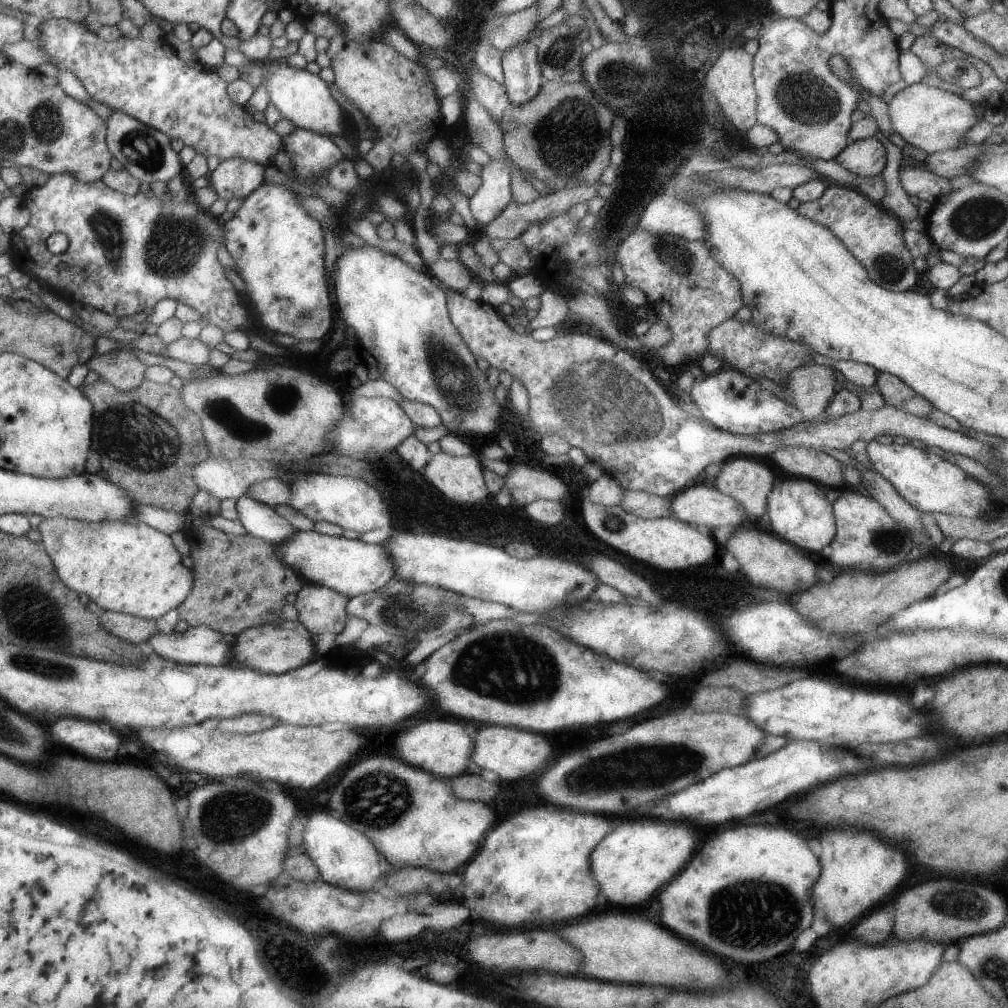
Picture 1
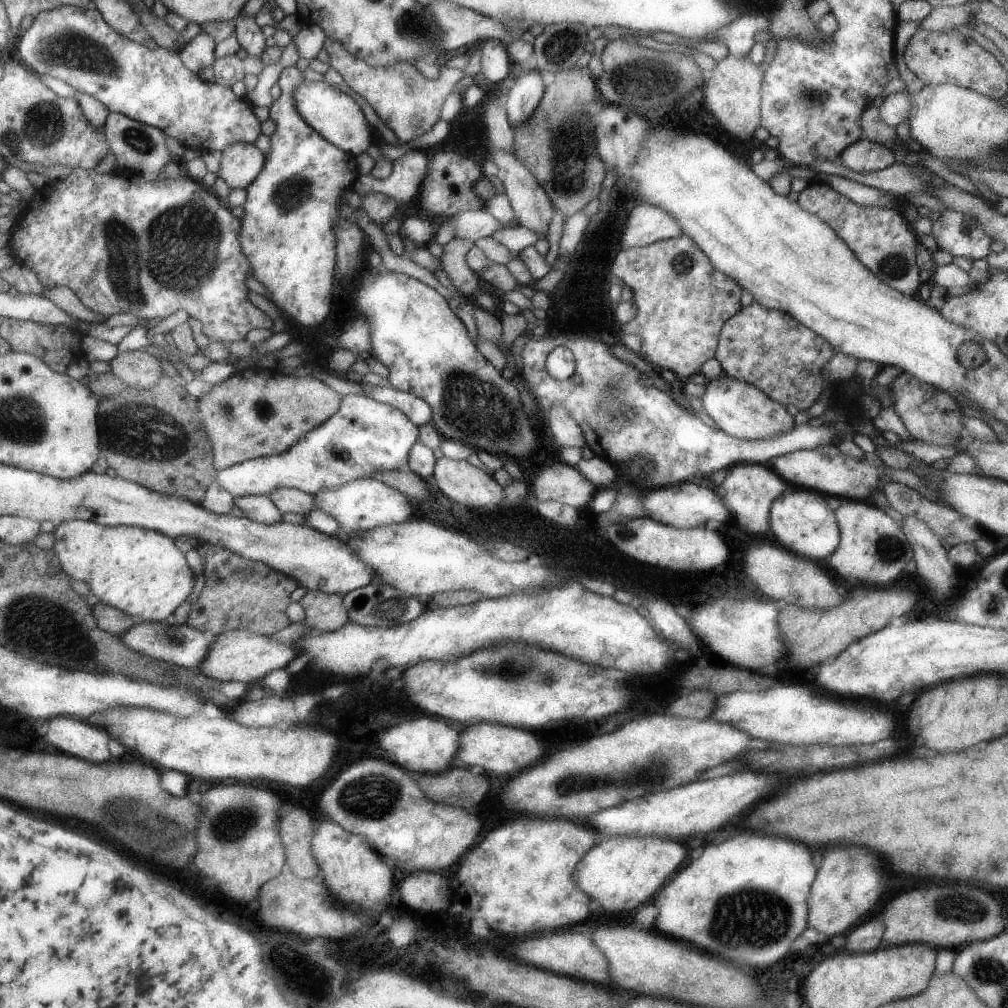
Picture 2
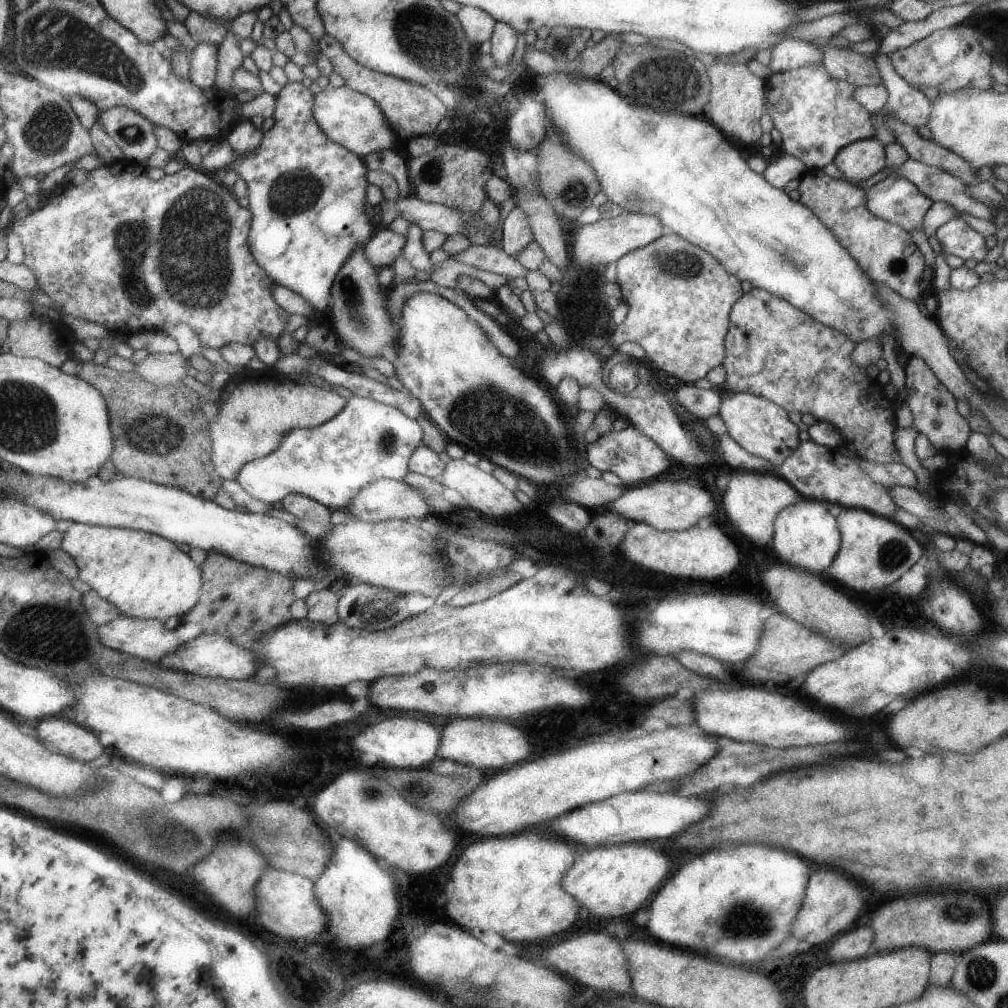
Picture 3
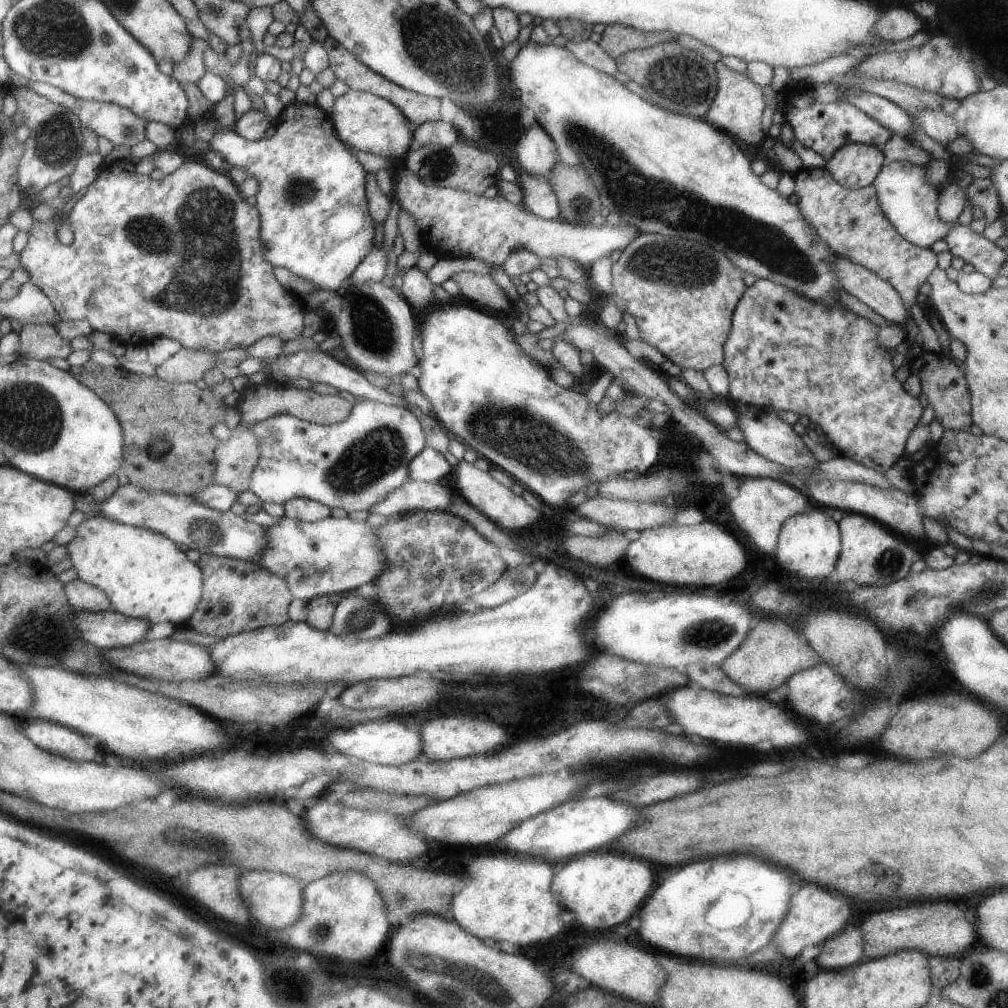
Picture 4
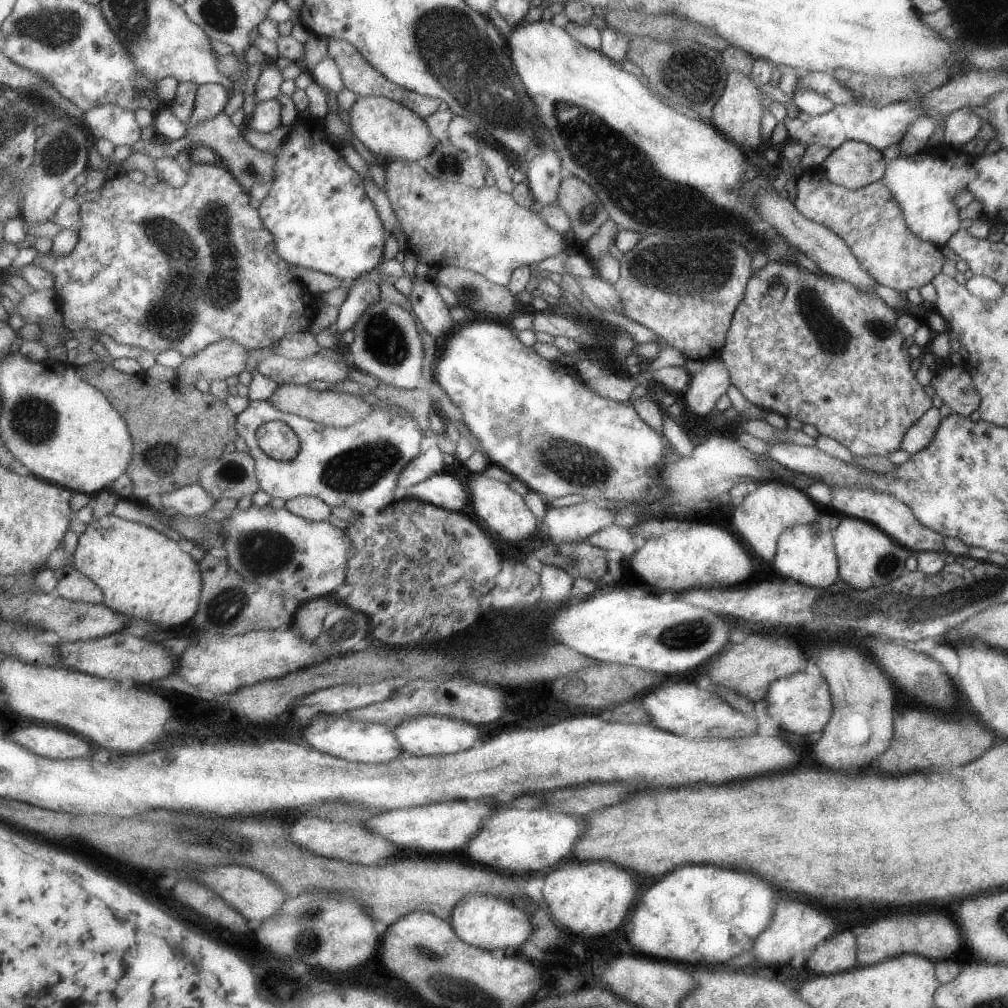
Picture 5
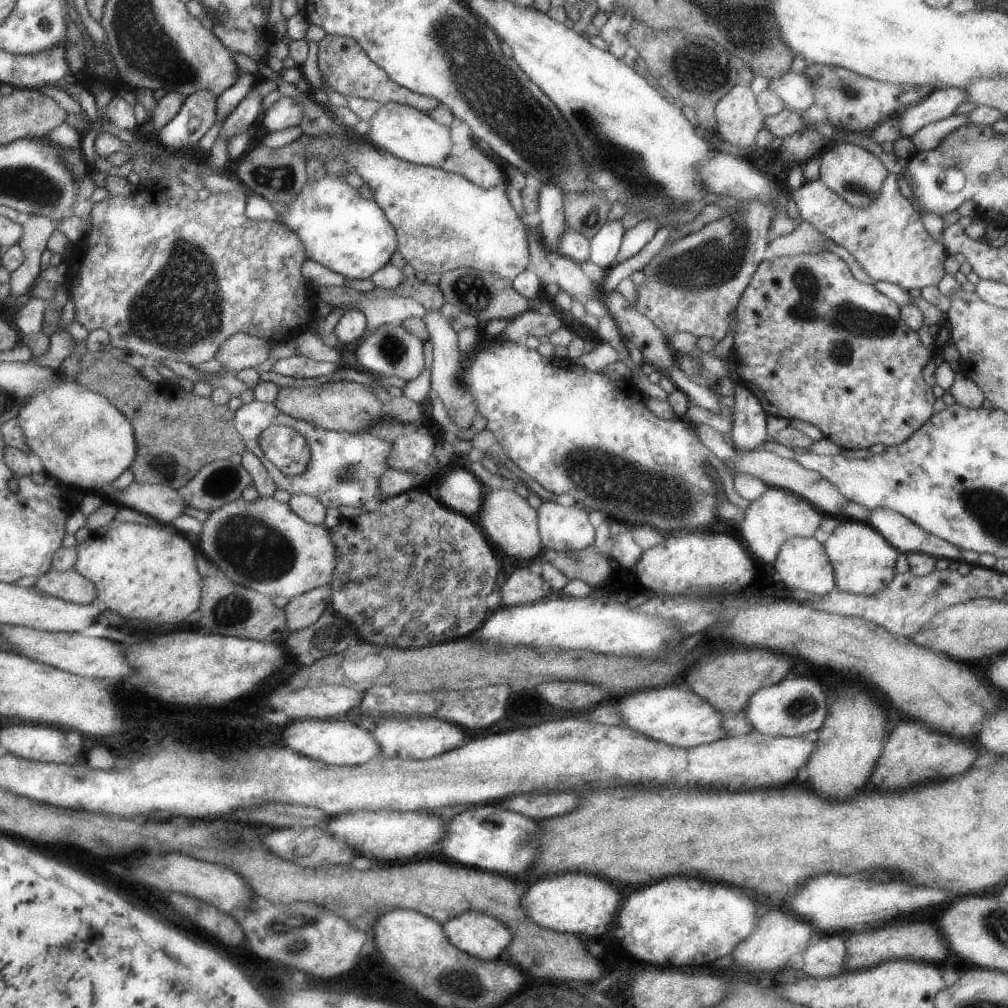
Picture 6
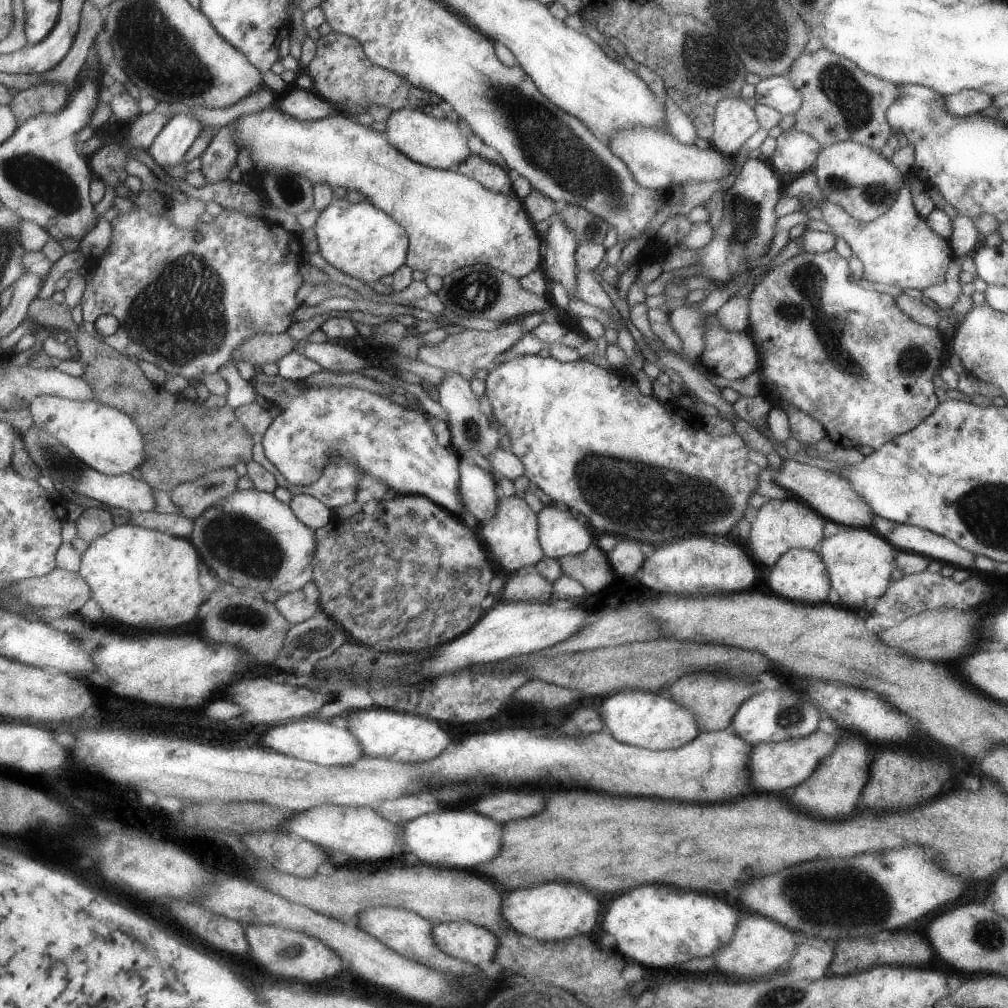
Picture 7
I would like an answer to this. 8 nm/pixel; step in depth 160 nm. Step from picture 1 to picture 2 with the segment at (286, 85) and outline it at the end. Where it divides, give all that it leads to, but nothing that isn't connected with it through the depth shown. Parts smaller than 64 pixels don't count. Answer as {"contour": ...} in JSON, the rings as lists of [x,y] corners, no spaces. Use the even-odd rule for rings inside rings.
{"contour":[[[304,80],[294,90],[294,108],[301,115],[301,118],[315,131],[318,132],[327,142],[339,148],[343,152],[348,152],[354,157],[366,152],[366,148],[371,145],[371,128],[365,121],[365,116],[361,108],[347,94],[332,88],[329,83],[323,81],[308,82]]]}

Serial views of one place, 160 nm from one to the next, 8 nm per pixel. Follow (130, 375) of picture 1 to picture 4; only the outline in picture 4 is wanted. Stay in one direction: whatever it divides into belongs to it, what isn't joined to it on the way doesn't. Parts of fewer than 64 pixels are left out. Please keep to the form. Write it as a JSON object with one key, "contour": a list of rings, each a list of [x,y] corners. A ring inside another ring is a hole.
{"contour":[[[181,348],[163,364],[155,366],[154,376],[171,384],[196,383],[203,372],[213,366],[223,368],[219,360],[213,358],[213,353]]]}

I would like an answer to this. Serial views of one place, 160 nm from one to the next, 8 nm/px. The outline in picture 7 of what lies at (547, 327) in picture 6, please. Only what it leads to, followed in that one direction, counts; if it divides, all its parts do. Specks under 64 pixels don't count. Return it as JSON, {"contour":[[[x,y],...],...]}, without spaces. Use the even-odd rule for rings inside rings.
{"contour":[[[520,319],[503,322],[499,328],[491,330],[491,332],[464,330],[459,334],[447,335],[441,342],[433,343],[433,346],[425,346],[425,343],[420,344],[419,348],[417,348],[417,358],[428,366],[440,370],[449,370],[449,372],[457,372],[465,380],[470,381],[471,378],[474,378],[475,370],[490,370],[493,368],[495,365],[492,359],[497,354],[507,351],[519,338],[527,333],[523,332]]]}

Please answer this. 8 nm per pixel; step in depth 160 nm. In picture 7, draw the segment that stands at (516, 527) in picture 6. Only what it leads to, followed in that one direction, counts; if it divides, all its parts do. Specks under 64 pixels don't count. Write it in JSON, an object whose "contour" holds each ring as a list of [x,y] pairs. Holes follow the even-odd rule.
{"contour":[[[514,495],[497,498],[493,518],[481,526],[482,540],[493,560],[510,574],[522,571],[525,566],[533,566],[545,558],[537,535],[537,516],[531,512],[525,500]]]}

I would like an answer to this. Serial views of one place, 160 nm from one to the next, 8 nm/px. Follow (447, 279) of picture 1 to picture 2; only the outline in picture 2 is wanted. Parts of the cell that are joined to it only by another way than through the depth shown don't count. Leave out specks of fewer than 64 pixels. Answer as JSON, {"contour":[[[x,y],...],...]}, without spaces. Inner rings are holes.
{"contour":[[[453,237],[442,246],[440,256],[442,270],[463,297],[480,292],[479,276],[466,263],[467,251],[473,246],[474,242]]]}

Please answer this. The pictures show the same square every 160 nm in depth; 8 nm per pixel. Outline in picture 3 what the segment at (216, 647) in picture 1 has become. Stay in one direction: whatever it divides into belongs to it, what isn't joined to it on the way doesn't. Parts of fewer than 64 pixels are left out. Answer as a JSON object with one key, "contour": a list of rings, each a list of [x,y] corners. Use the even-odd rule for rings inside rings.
{"contour":[[[121,615],[117,620],[96,628],[97,638],[106,648],[153,663],[173,654],[173,652],[177,652],[177,648],[183,646],[183,642],[175,636],[174,632],[165,629],[164,622],[157,619],[135,619]]]}

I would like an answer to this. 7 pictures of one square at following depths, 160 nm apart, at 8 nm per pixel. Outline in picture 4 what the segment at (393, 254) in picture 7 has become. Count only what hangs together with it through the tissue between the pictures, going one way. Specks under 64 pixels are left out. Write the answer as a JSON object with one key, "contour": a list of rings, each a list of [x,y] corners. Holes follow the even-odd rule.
{"contour":[[[297,101],[291,102],[288,106],[283,107],[280,112],[275,115],[277,122],[275,125],[275,132],[268,139],[261,139],[259,141],[245,140],[241,136],[235,134],[234,131],[223,128],[213,132],[213,136],[207,141],[208,147],[217,152],[221,158],[226,162],[228,168],[239,168],[241,172],[245,170],[247,178],[253,178],[257,184],[257,194],[255,194],[255,205],[259,216],[259,239],[261,242],[261,256],[263,260],[267,260],[272,268],[280,267],[287,269],[297,277],[311,283],[313,286],[321,290],[336,291],[339,284],[353,273],[353,270],[359,265],[359,262],[367,256],[367,252],[373,246],[373,232],[374,223],[368,212],[367,198],[365,195],[365,170],[361,168],[361,164],[357,163],[357,158],[353,154],[353,150],[341,142],[330,123],[330,116],[326,114],[315,103],[307,104]]]}

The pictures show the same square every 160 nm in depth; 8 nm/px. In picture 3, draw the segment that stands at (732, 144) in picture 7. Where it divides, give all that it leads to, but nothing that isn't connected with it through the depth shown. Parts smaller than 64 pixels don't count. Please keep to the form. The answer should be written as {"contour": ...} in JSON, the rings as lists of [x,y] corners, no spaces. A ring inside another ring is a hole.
{"contour":[[[717,64],[706,66],[710,84],[707,118],[721,133],[737,138],[743,144],[755,144],[762,135],[759,120],[765,107],[766,81],[749,71],[746,64]]]}

